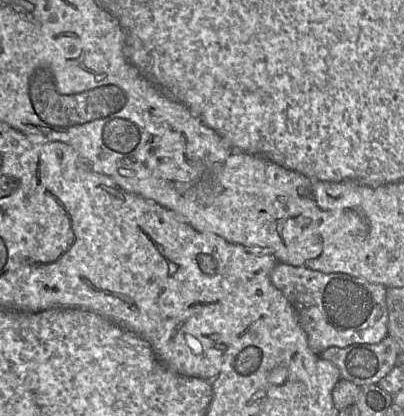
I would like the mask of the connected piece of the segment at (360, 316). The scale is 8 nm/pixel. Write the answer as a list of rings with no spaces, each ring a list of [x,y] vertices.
[[[278,262],[270,273],[272,284],[280,290],[297,314],[310,350],[320,354],[329,347],[345,348],[353,344],[377,344],[388,335],[387,287],[344,273],[324,273],[306,267]]]

